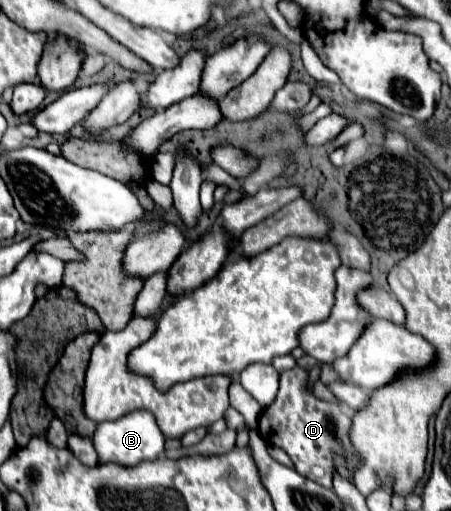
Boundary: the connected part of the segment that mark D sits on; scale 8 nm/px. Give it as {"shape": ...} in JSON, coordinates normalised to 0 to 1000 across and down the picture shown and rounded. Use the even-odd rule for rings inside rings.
{"shape":[[[650,718],[623,730],[619,769],[610,785],[583,800],[574,824],[574,847],[592,867],[623,875],[650,902],[659,926],[734,953],[738,945],[738,890],[756,886],[752,855],[774,855],[778,812],[769,812],[747,785],[716,785],[685,761],[685,730],[667,718]]]}

